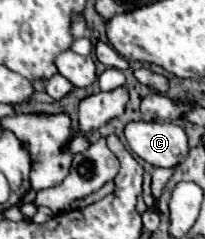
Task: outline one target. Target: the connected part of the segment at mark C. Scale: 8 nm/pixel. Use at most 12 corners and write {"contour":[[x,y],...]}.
{"contour":[[129,122],[129,148],[155,168],[175,168],[187,134],[173,122]]}

